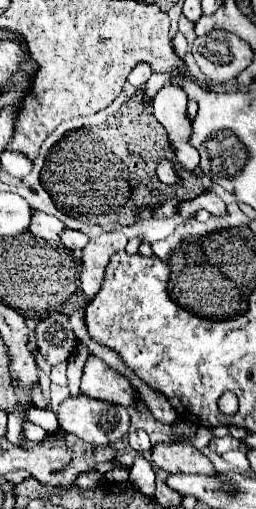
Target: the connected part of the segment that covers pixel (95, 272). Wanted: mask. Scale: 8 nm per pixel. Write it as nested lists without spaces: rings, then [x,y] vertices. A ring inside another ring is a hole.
[[[105,233],[97,239],[91,239],[83,249],[83,271],[81,271],[81,289],[83,299],[91,301],[103,283],[105,267],[115,251],[125,249],[127,237],[123,233]]]

